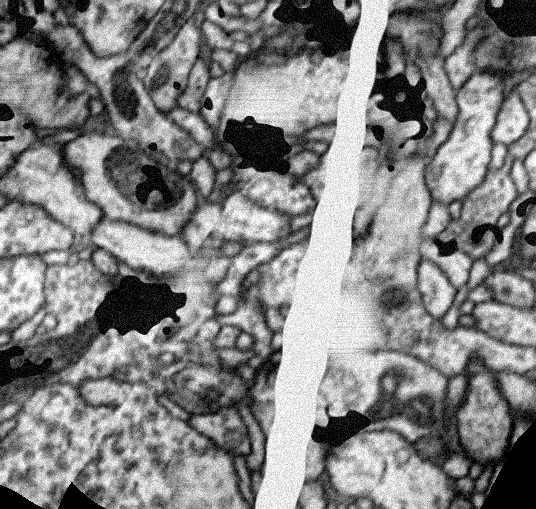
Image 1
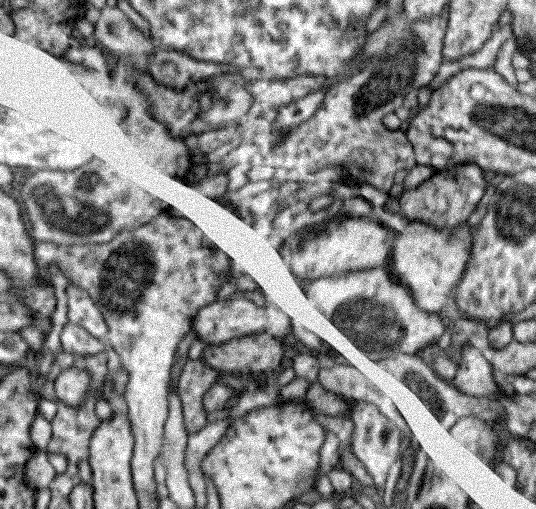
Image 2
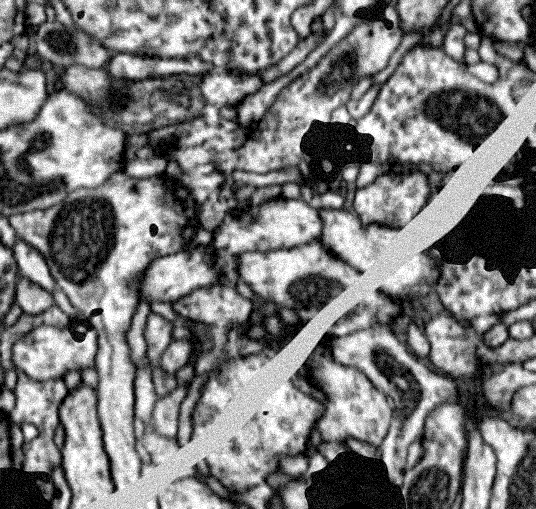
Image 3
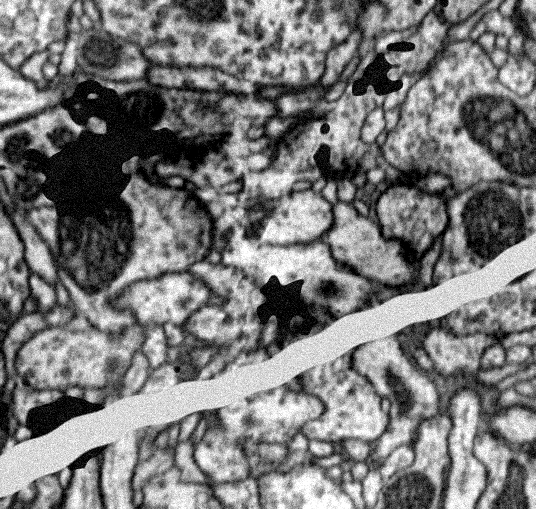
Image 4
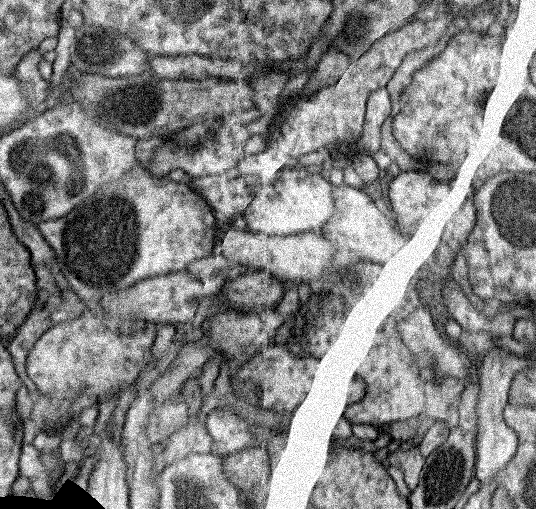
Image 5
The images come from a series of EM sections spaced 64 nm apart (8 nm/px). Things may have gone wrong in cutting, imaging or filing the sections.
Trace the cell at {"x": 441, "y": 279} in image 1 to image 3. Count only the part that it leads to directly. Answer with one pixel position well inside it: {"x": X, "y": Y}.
{"x": 32, "y": 265}

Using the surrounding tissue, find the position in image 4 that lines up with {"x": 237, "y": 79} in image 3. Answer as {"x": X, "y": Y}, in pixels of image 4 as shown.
{"x": 264, "y": 103}

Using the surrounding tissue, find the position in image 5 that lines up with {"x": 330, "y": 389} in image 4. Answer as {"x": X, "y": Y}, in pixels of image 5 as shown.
{"x": 366, "y": 368}

